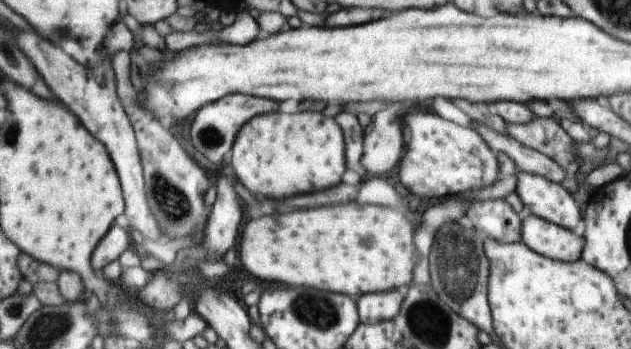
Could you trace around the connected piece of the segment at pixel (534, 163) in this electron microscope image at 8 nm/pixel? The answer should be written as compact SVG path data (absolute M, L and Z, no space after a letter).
M481 123L471 127L484 138L484 141L492 148L494 153L499 151L499 153L511 157L511 161L519 171L527 171L527 173L545 177L545 179L558 184L567 176L555 161L551 161L542 153L537 153L537 151L517 143L511 136L499 135L499 133L495 133L493 129L489 129Z

